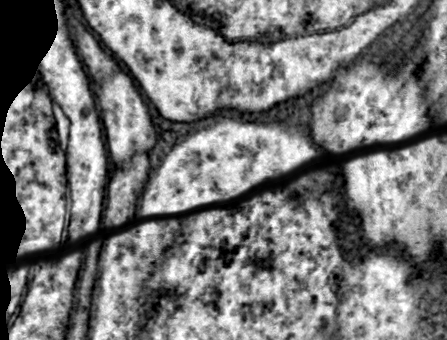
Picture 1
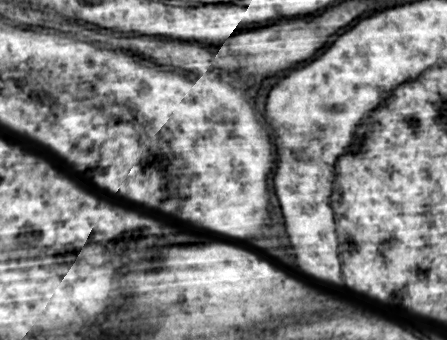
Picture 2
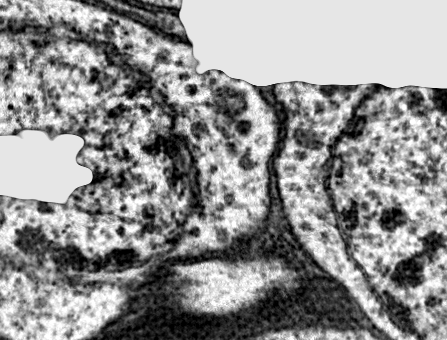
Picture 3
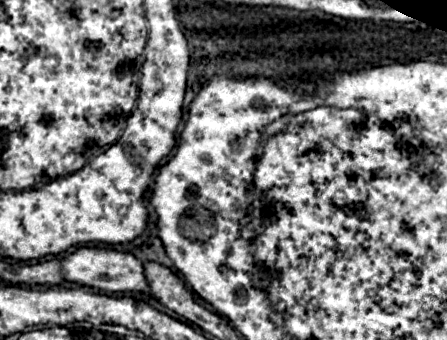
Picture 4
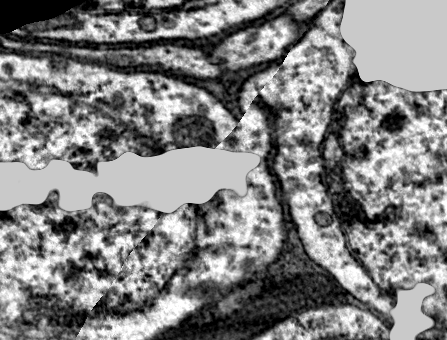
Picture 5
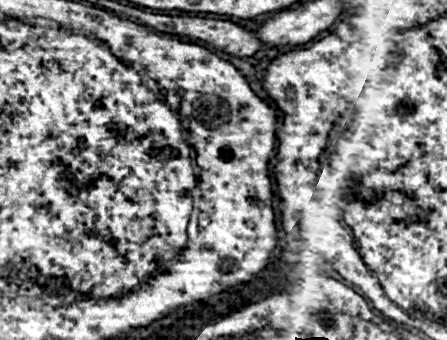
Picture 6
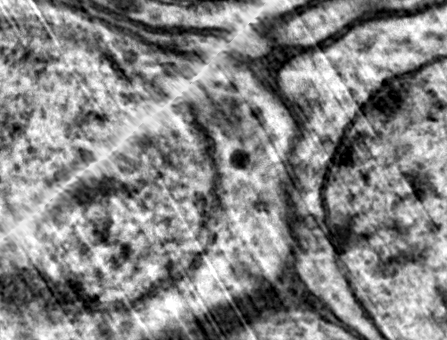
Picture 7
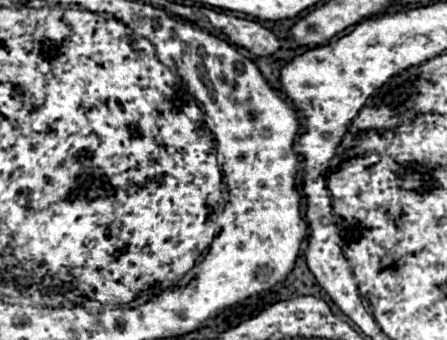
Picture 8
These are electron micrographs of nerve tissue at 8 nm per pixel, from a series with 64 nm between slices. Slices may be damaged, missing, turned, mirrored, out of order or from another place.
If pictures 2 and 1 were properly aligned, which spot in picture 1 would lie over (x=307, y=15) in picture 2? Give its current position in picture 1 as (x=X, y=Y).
(x=88, y=81)

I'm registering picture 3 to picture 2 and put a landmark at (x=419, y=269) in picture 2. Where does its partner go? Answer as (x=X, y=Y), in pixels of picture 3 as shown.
(x=427, y=242)

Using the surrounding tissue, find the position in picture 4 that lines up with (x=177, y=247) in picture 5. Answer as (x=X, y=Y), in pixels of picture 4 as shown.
(x=288, y=128)

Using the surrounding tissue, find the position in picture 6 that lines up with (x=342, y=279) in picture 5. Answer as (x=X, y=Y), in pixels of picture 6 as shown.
(x=331, y=258)

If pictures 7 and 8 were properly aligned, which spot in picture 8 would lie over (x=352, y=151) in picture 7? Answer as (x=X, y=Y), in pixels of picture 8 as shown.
(x=354, y=145)

